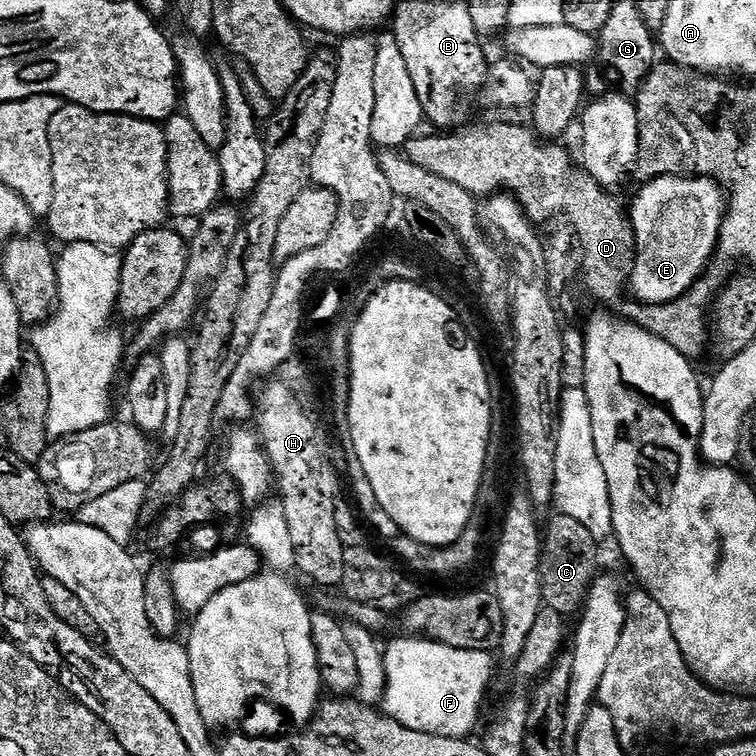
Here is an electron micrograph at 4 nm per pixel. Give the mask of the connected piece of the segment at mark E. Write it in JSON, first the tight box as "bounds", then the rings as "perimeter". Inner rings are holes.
{"bounds":[630,174,726,304],"perimeter":[[[683,174],[676,176],[658,177],[648,183],[645,183],[640,189],[641,192],[637,194],[632,200],[632,210],[630,209],[630,228],[636,235],[636,265],[633,268],[633,274],[630,281],[630,292],[632,292],[637,301],[642,304],[673,304],[679,296],[684,296],[691,288],[694,287],[695,282],[717,255],[717,244],[719,242],[719,230],[723,226],[723,220],[726,209],[726,192],[716,185],[715,179],[709,178],[703,174]]]}

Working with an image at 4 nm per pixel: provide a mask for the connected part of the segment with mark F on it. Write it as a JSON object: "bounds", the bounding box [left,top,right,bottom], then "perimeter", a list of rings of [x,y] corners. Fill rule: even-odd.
{"bounds":[383,638,492,738],"perimeter":[[[404,638],[396,640],[383,649],[387,689],[384,691],[383,707],[387,715],[393,716],[402,726],[419,732],[433,732],[439,736],[468,738],[476,728],[488,683],[492,680],[492,652],[462,650],[439,640],[427,638]]]}

